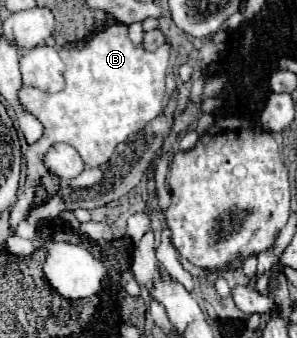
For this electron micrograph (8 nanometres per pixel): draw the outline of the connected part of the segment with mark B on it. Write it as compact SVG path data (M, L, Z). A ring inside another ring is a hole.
M114 20L106 24L102 30L98 30L98 34L90 34L86 42L80 42L74 48L60 48L60 56L66 64L66 84L62 92L32 92L30 86L22 86L18 90L18 100L24 110L36 116L44 126L42 138L28 146L26 152L28 178L18 200L18 204L24 204L24 208L30 208L38 178L46 172L42 164L46 148L56 142L72 144L88 168L98 168L110 160L120 142L134 132L140 132L160 114L162 100L166 96L166 52L150 52L142 44L136 46L128 38L128 26L122 22Z

